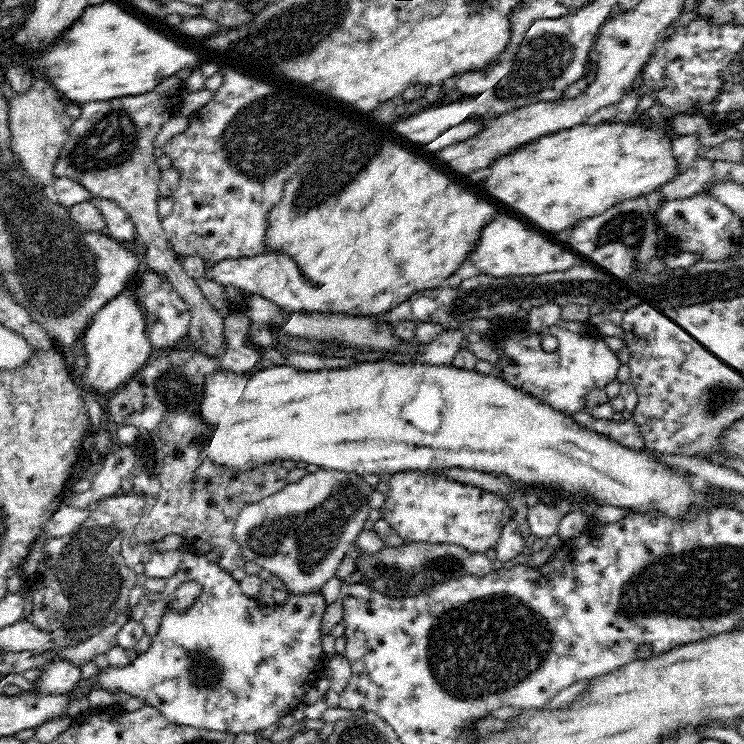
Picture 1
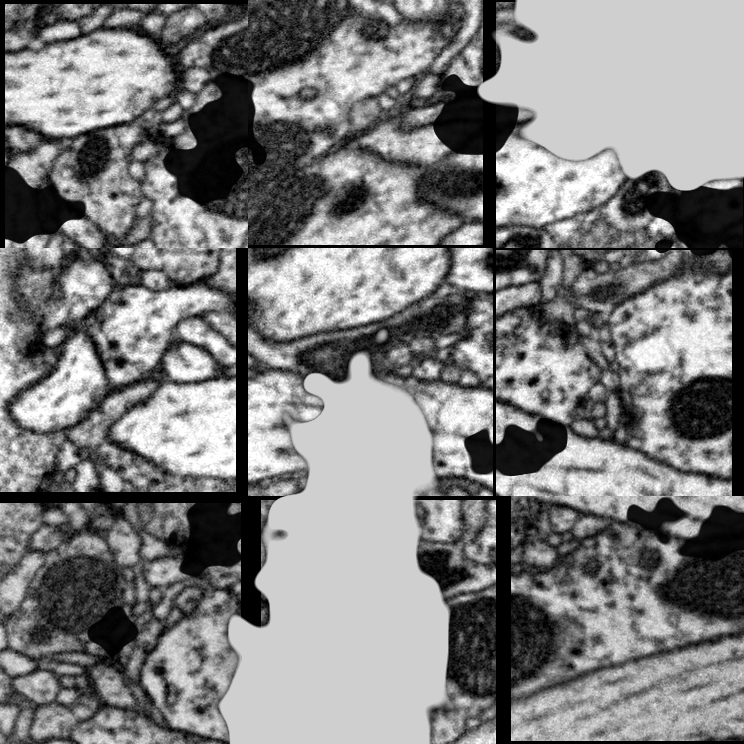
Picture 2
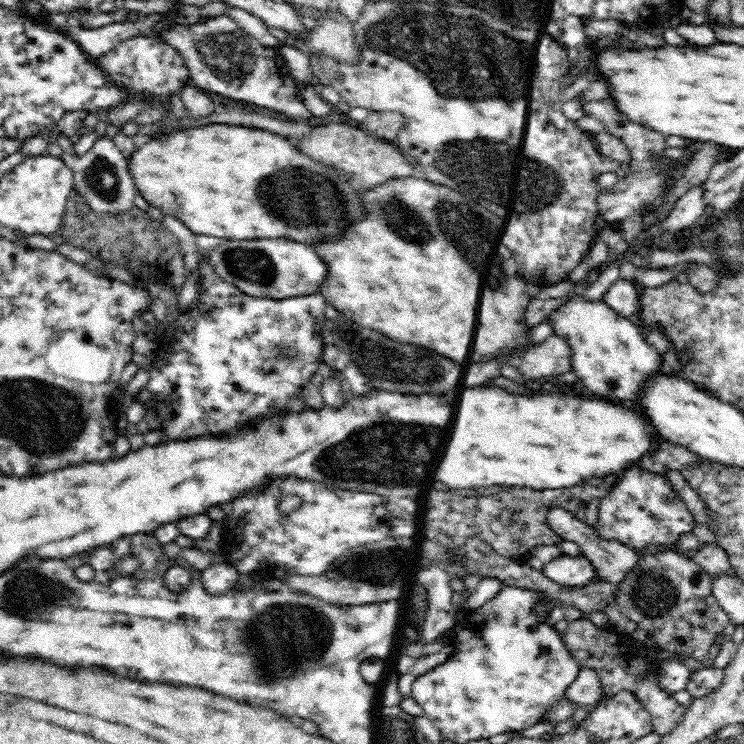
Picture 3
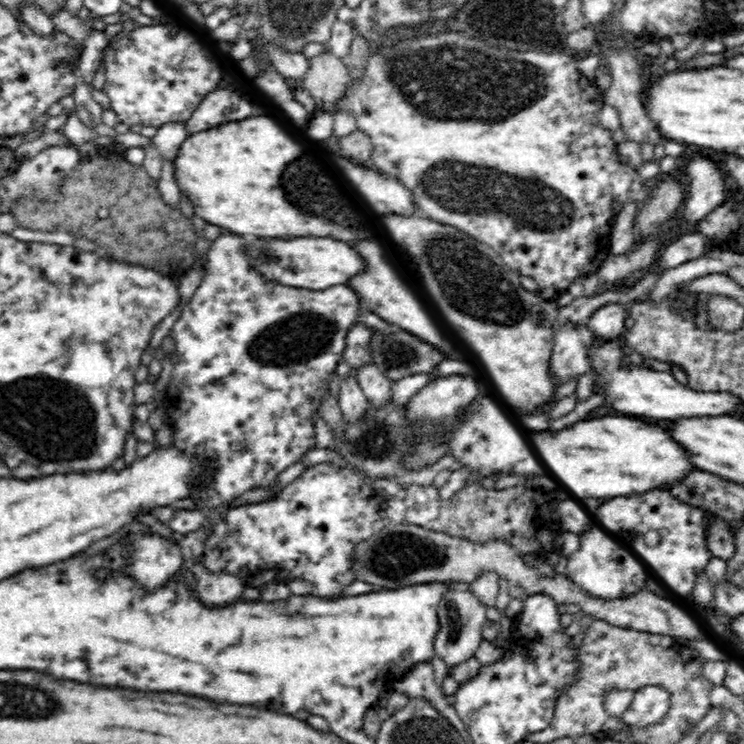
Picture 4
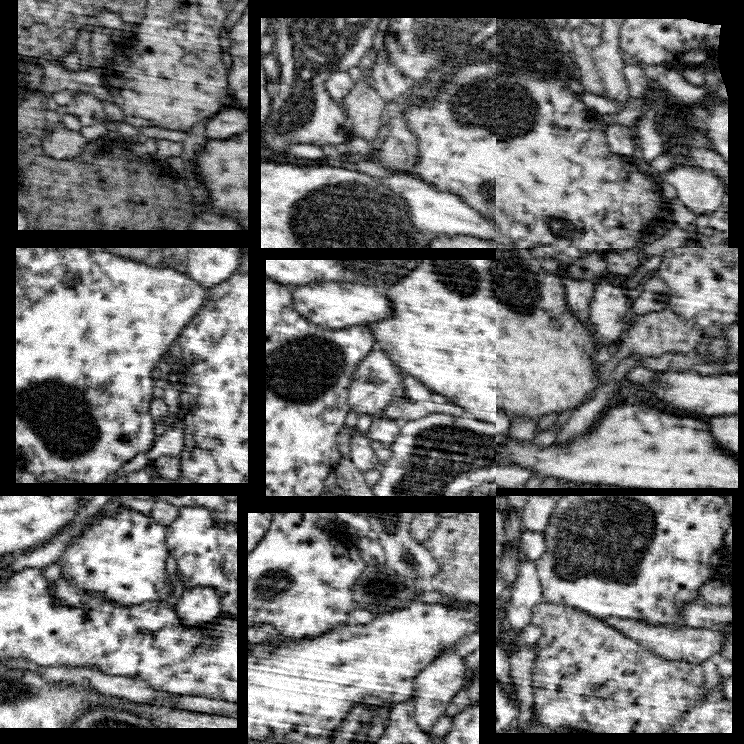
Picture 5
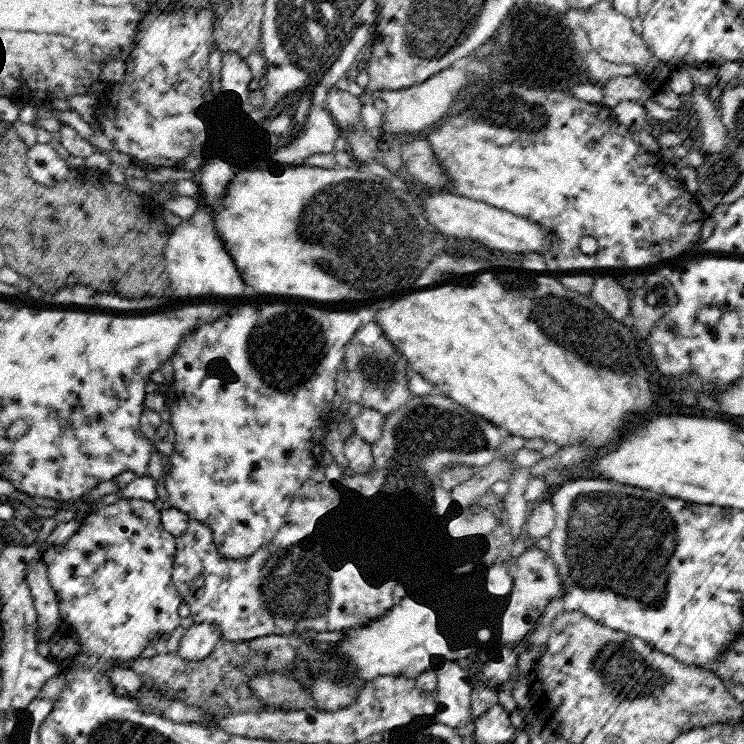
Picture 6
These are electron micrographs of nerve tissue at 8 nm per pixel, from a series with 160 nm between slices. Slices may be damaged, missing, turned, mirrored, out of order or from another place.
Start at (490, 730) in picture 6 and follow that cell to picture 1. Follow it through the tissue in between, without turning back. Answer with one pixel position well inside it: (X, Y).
(226, 664)

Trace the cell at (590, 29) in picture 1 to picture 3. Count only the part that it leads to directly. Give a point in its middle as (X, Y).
(222, 57)

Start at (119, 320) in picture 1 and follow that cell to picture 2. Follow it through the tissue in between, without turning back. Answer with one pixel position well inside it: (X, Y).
(74, 387)

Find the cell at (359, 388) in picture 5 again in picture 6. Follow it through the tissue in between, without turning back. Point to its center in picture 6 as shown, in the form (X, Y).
(375, 375)

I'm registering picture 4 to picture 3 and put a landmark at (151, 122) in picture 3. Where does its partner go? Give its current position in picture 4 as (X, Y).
(162, 106)

